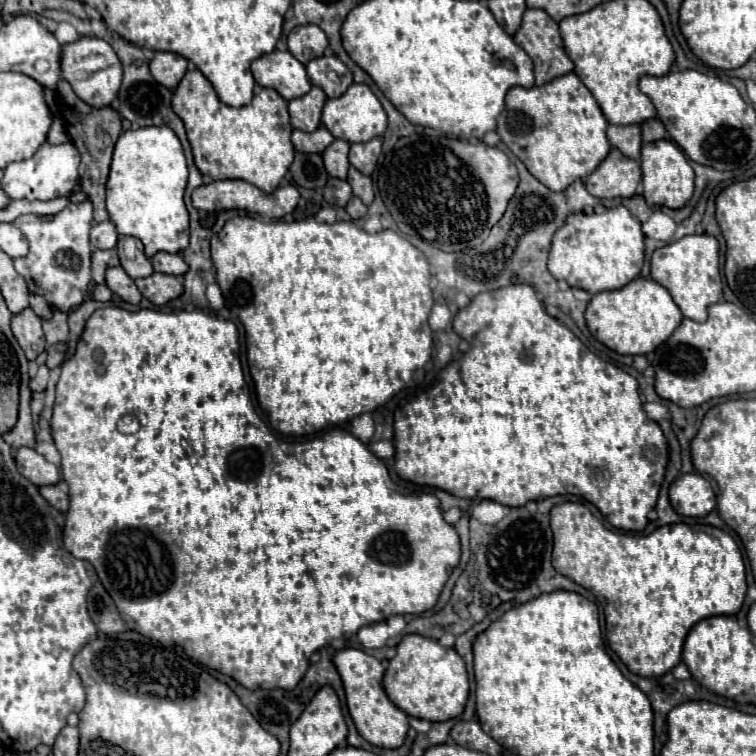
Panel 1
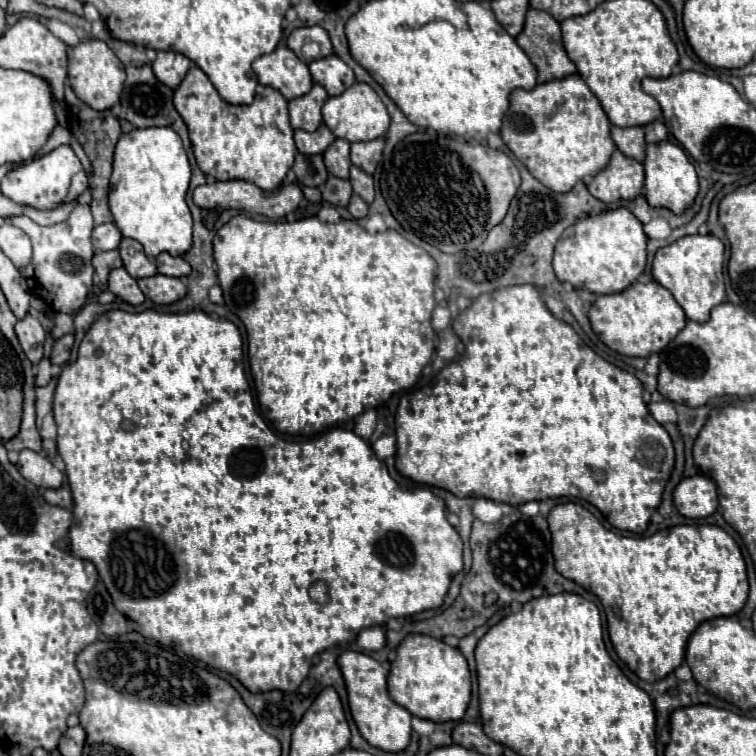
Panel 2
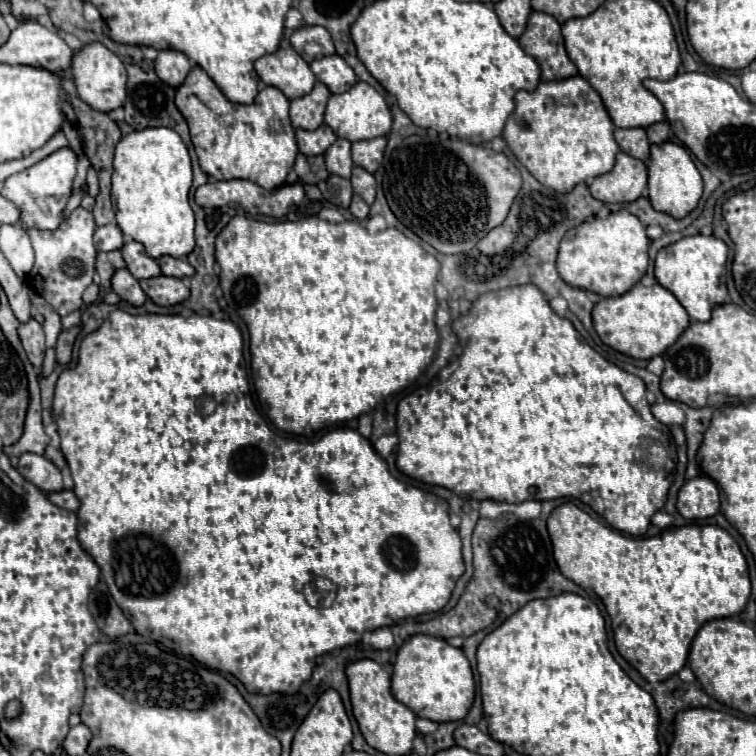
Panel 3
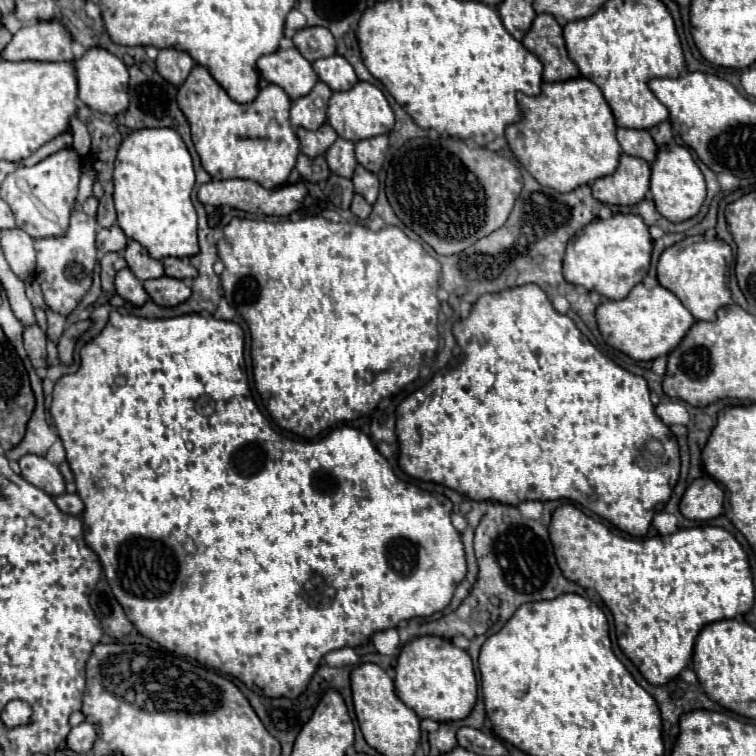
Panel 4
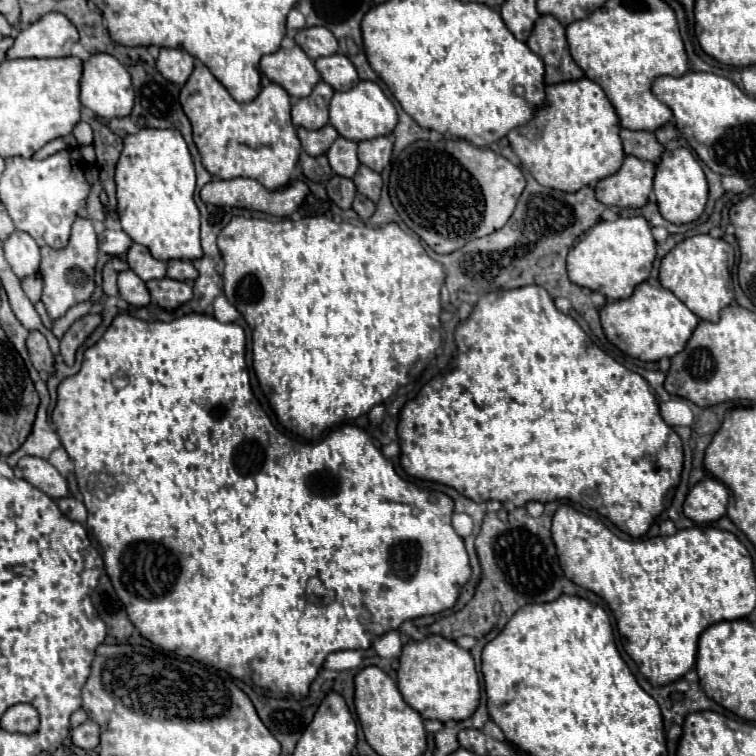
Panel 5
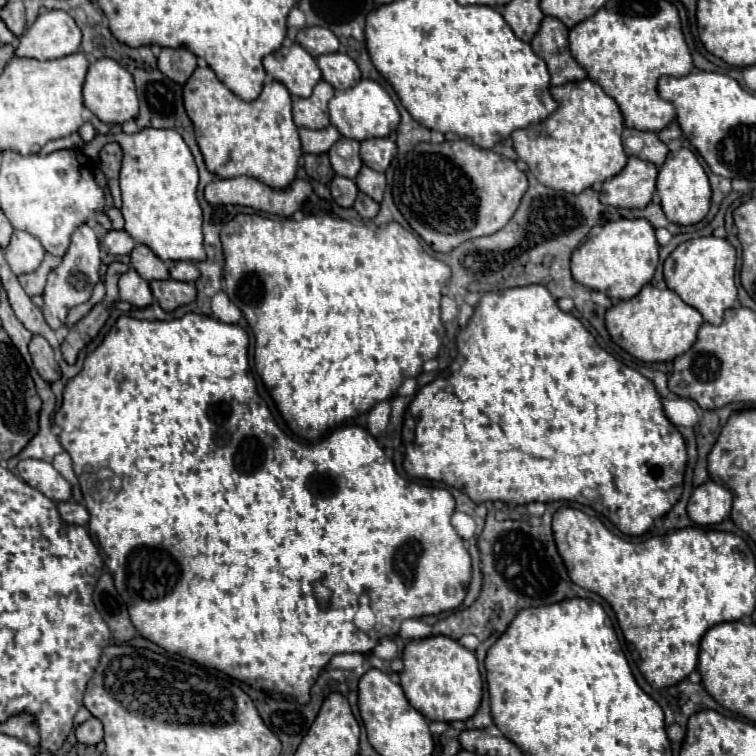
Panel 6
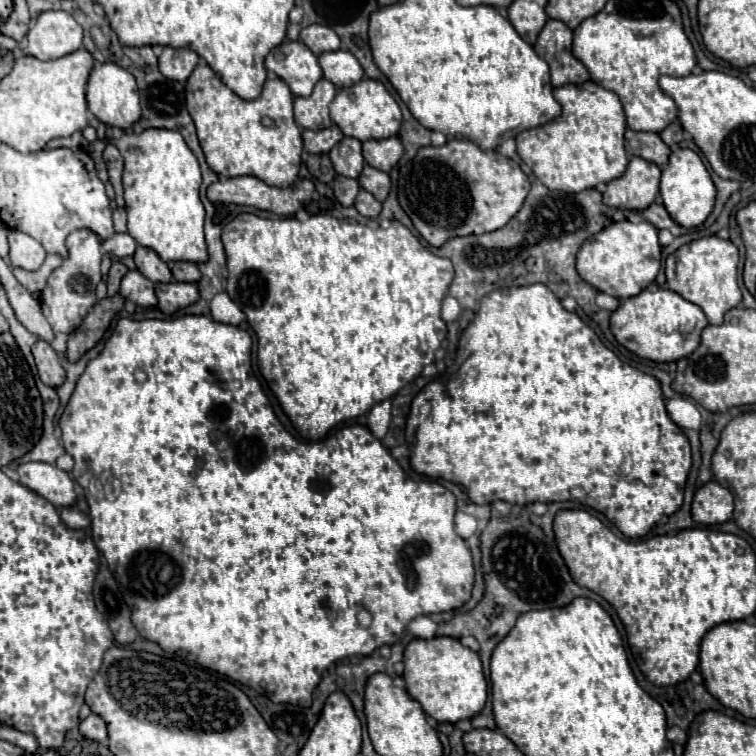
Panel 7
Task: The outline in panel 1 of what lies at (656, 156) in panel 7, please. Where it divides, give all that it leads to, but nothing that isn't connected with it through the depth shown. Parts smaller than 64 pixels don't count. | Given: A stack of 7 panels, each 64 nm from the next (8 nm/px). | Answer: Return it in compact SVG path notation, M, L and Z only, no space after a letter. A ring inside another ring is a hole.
M638 124L632 126L608 126L608 140L612 148L618 148L628 158L634 158L640 162L640 150L642 150L642 130Z

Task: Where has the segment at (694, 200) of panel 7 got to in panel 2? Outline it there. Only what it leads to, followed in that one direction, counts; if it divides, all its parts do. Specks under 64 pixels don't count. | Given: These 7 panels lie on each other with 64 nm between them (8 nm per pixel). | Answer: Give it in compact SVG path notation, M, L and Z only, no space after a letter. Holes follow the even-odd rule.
M672 140L646 146L644 170L646 170L646 200L652 208L668 208L674 214L682 214L696 200L700 188L696 170L688 160L686 152L682 150L682 146L674 144Z

